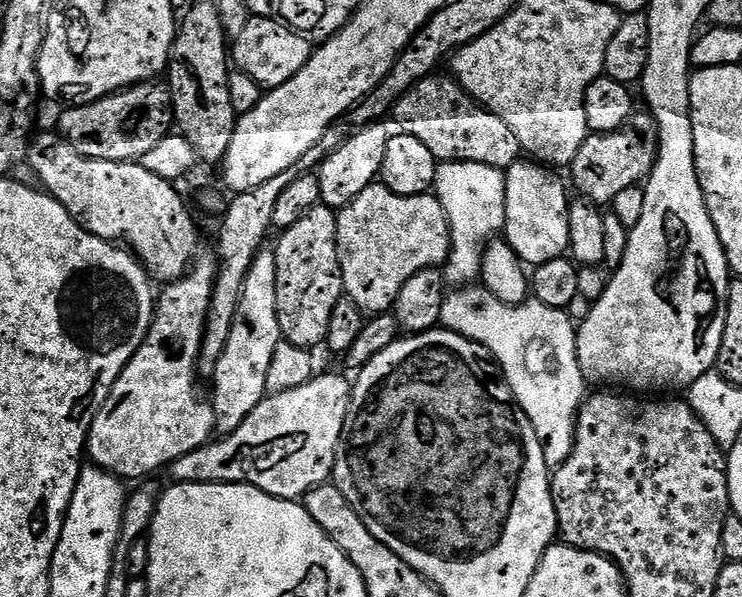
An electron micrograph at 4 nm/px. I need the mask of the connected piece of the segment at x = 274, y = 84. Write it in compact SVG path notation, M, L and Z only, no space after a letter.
M252 16L246 22L246 30L242 30L242 34L231 45L230 56L239 71L250 74L254 82L271 90L290 82L290 78L294 78L294 74L306 66L313 51L313 41L305 33L289 28L275 18Z

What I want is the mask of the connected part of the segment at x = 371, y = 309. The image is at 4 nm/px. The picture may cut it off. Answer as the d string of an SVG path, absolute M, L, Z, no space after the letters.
M377 182L362 190L354 202L339 209L336 218L336 245L347 299L353 300L361 312L375 314L387 312L395 305L398 290L402 290L402 286L406 286L414 274L427 268L440 268L447 261L448 252L452 248L452 235L446 210L442 210L435 195L399 196L382 182Z

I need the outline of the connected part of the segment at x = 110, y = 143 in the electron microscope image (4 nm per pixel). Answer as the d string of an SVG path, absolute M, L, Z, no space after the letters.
M149 82L135 84L133 88L126 88L122 92L115 92L101 100L89 104L77 104L63 109L60 116L59 135L88 160L119 160L121 162L140 162L144 156L162 142L174 128L172 115L172 93L164 82Z

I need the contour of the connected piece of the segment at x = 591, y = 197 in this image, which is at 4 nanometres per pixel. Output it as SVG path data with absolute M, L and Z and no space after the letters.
M637 111L632 119L624 125L619 132L593 132L582 142L574 162L570 165L572 172L571 187L577 188L579 195L590 204L597 206L608 206L622 190L630 190L643 185L647 181L648 175L656 164L656 153L658 151L658 141L656 139L656 119L647 111Z

